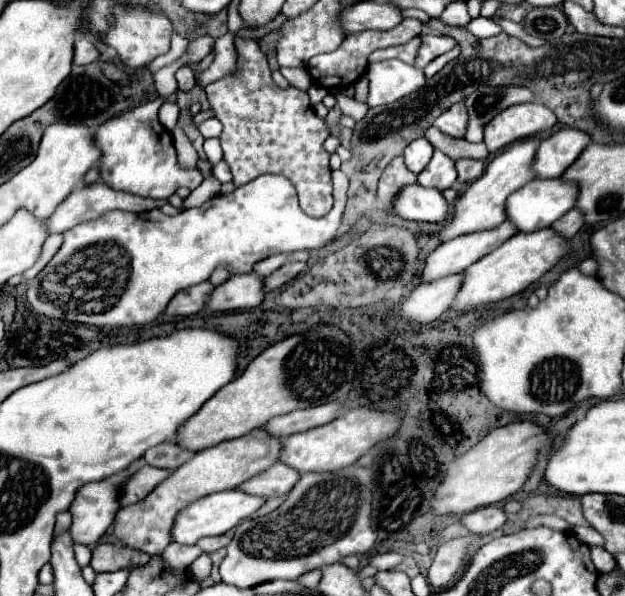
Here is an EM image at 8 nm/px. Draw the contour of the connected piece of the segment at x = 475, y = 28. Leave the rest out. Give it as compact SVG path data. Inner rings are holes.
M478 16L476 20L470 20L464 28L468 28L474 36L494 36L494 34L502 32L502 28L494 20L482 18L482 16Z

